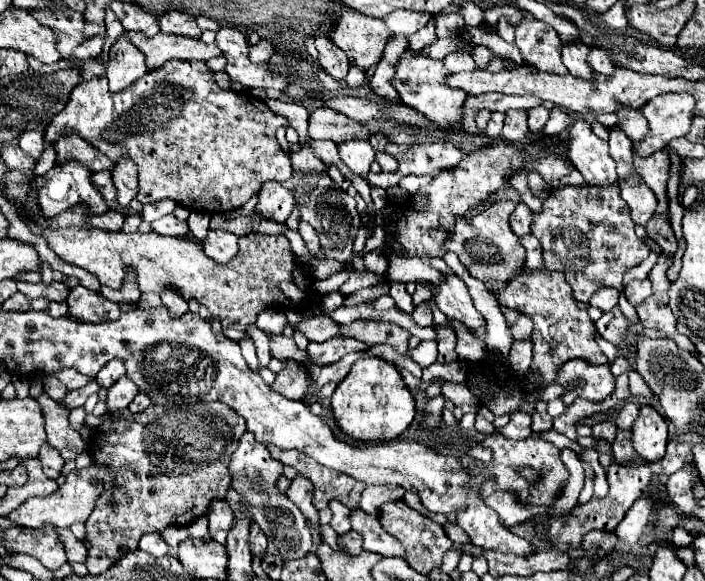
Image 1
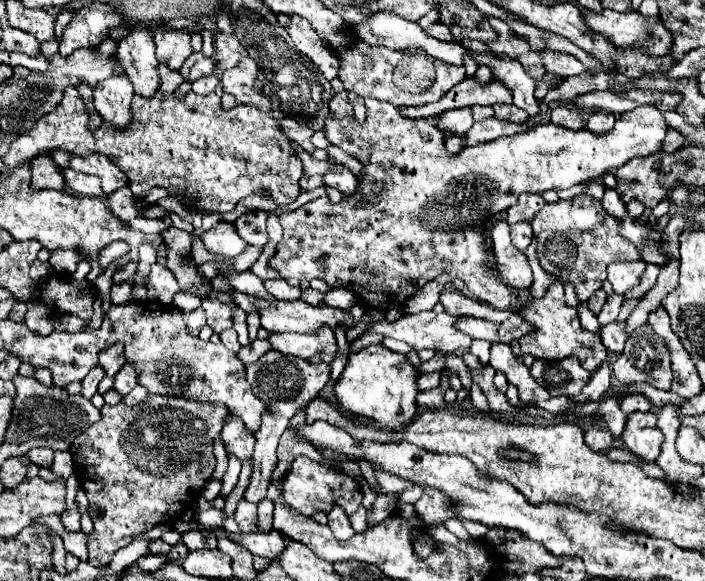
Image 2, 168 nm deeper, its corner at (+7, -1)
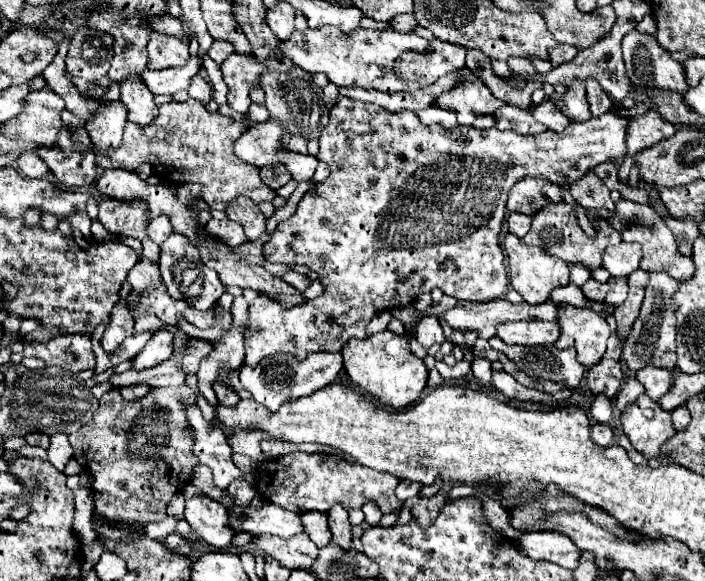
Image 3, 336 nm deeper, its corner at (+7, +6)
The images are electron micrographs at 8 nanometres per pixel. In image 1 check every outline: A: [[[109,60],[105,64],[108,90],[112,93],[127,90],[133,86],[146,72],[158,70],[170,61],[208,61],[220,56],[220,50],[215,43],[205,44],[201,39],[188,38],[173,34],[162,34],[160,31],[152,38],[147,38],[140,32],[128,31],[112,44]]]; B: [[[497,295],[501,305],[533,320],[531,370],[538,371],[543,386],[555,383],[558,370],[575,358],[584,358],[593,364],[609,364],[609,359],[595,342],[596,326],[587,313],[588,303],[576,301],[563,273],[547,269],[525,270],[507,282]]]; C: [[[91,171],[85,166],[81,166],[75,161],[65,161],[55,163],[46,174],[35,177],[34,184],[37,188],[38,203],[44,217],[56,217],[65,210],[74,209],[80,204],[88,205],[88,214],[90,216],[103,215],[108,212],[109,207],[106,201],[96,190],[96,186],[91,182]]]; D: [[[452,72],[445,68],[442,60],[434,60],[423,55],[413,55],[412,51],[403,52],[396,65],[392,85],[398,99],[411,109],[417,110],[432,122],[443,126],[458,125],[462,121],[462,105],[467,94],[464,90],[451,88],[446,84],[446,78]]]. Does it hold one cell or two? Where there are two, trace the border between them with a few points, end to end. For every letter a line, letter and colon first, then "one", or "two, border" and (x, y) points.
A: two, border (123, 34), (142, 55), (148, 70)
B: one
C: one
D: one

